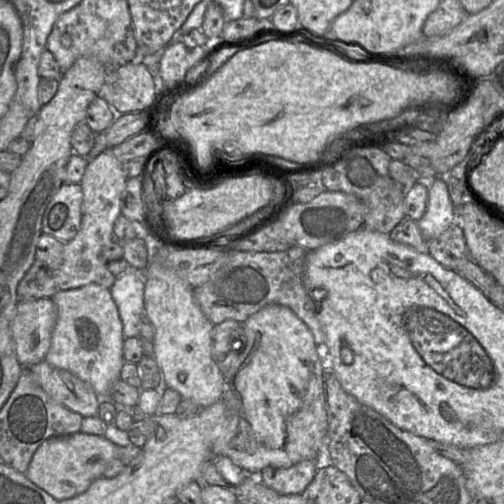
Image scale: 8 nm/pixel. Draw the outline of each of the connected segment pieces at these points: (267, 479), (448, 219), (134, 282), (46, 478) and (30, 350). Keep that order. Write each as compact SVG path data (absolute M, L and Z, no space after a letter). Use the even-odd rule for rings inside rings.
M304 460L288 468L265 467L259 480L282 495L303 494L319 466L318 460Z
M437 177L428 183L427 208L417 221L422 237L427 242L456 222L456 209L451 203L446 183Z
M128 269L116 277L110 294L122 321L124 337L140 337L140 319L145 314L144 274Z
M76 432L72 435L51 437L45 440L34 452L25 476L36 486L43 489L56 500L66 500L85 492L92 482L103 477L106 465L114 459L121 460L124 465L131 463L141 448L129 445L118 446L104 436Z
M51 298L17 303L11 328L15 354L23 369L44 360L56 320L57 309Z

